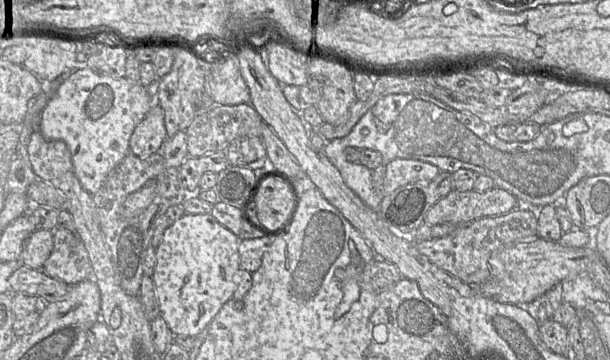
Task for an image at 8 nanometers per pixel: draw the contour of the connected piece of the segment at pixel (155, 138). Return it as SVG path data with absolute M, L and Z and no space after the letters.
M154 104L135 127L129 140L129 151L139 158L147 158L160 152L166 139L164 111Z

